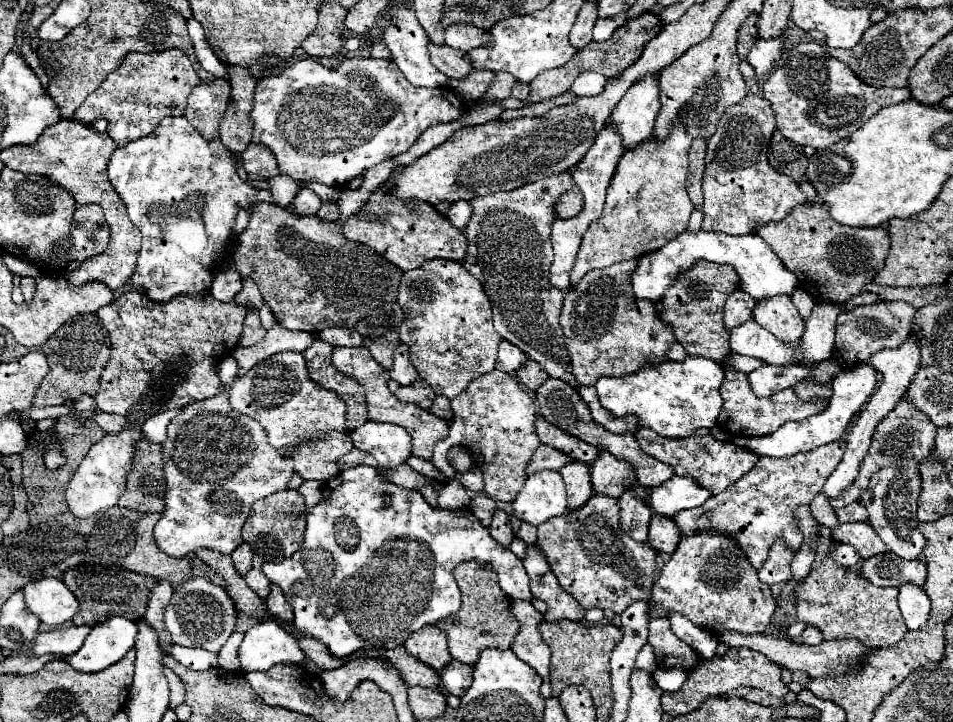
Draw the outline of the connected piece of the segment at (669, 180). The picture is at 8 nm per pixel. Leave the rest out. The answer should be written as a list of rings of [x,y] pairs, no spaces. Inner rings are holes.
[[[677,119],[673,133],[661,145],[647,141],[641,149],[625,153],[617,165],[617,171],[607,189],[607,201],[603,213],[583,235],[577,259],[571,271],[571,287],[575,287],[587,271],[613,265],[617,261],[641,257],[645,253],[661,249],[687,229],[693,203],[687,195],[687,153],[691,137]]]

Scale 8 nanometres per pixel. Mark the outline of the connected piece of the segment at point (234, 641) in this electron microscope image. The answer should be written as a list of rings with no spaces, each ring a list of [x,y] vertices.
[[[233,633],[227,643],[221,647],[219,651],[219,657],[221,657],[221,667],[225,671],[239,671],[239,659],[237,659],[237,649],[239,649],[239,643],[243,641],[243,633]]]

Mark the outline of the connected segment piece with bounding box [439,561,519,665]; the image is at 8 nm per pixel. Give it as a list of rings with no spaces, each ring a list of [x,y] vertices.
[[[475,561],[461,563],[453,571],[453,575],[463,593],[463,605],[455,613],[455,617],[439,623],[439,629],[447,633],[449,653],[453,655],[453,659],[475,665],[483,649],[509,649],[513,637],[519,631],[519,623],[509,611],[511,599],[505,597],[505,593],[501,593],[501,587],[497,585],[497,575],[489,569],[483,569],[483,565],[477,565]]]

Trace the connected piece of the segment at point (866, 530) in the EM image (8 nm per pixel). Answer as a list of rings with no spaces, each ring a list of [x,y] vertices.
[[[843,523],[837,529],[831,529],[831,537],[833,541],[853,545],[863,559],[889,551],[869,523]]]

